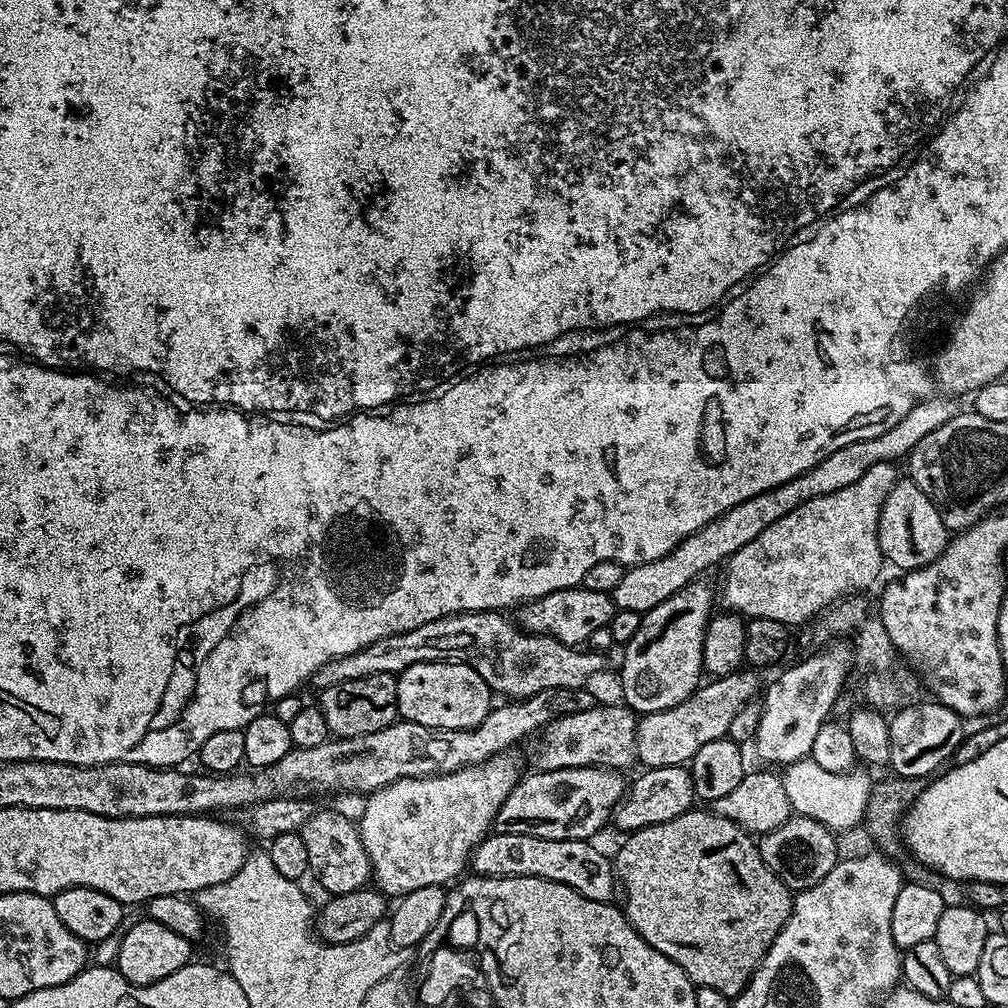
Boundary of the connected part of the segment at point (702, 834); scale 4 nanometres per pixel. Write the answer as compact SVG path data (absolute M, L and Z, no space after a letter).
M714 810L696 811L683 812L665 824L639 828L625 839L628 841L616 856L614 852L622 896L624 892L622 911L637 934L675 962L693 985L735 998L748 985L760 959L788 921L794 896L762 862L757 841L749 833Z

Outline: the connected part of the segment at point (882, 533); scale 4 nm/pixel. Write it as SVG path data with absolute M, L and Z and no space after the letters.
M911 478L897 479L896 484L886 496L886 502L880 511L878 518L878 542L880 552L889 565L900 568L896 570L911 570L921 568L927 564L933 564L944 552L944 547L948 545L950 539L950 529L944 525L940 517L941 511L936 504L918 490L918 486Z

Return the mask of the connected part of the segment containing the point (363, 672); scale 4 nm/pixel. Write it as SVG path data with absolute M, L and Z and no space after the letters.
M459 612L457 616L443 616L434 622L426 622L426 626L414 626L414 630L406 630L402 634L390 634L386 638L378 638L378 642L370 642L362 650L337 660L326 662L312 677L311 687L323 690L330 686L338 686L338 682L350 682L350 678L370 678L370 674L390 674L399 676L402 670L414 666L418 662L438 662L448 660L452 664L465 664L478 674L492 687L493 693L504 698L523 698L533 696L542 690L551 688L583 689L591 676L596 676L604 668L605 657L591 650L581 650L579 647L563 644L553 636L539 636L526 632L519 623L507 620L507 615L500 612Z

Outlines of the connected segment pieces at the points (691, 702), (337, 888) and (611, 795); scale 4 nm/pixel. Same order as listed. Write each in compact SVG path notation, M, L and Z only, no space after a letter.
M741 670L732 672L729 676L709 679L690 698L686 698L686 702L670 710L641 715L636 727L636 753L639 763L644 763L643 767L648 770L675 764L684 766L691 761L694 754L698 754L698 750L702 750L702 746L706 746L706 742L725 739L730 730L730 722L734 722L734 714L738 714L742 706L757 699L761 691L762 683L760 684L755 674L757 673L752 670Z
M319 810L298 831L302 841L306 842L311 871L320 879L322 887L328 891L329 897L338 894L350 894L354 890L365 887L372 874L372 863L366 854L366 846L362 846L360 829L357 821L340 812Z
M567 768L566 770L550 770L542 772L532 770L532 773L525 775L510 790L506 802L496 815L494 825L496 832L506 834L522 834L523 836L537 836L547 840L587 840L593 839L592 835L605 823L612 819L612 813L616 811L616 805L624 799L626 791L626 780L619 771L614 768Z

